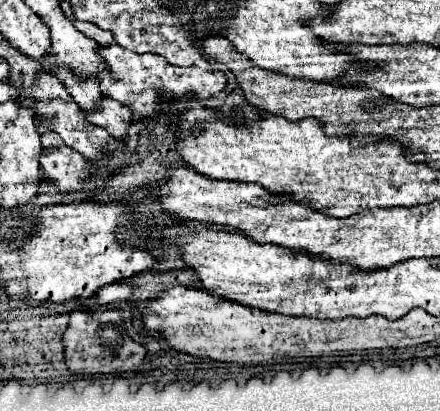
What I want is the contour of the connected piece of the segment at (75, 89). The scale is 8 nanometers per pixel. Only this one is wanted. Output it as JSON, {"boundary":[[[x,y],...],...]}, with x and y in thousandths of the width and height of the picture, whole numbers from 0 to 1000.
{"boundary":[[[123,165],[123,180],[132,185],[132,195],[155,214],[159,234],[168,238],[168,248],[182,263],[209,268],[227,243],[227,204],[223,190],[205,190],[205,195],[177,195],[177,185],[168,185],[168,175],[150,175],[150,165]]]}

